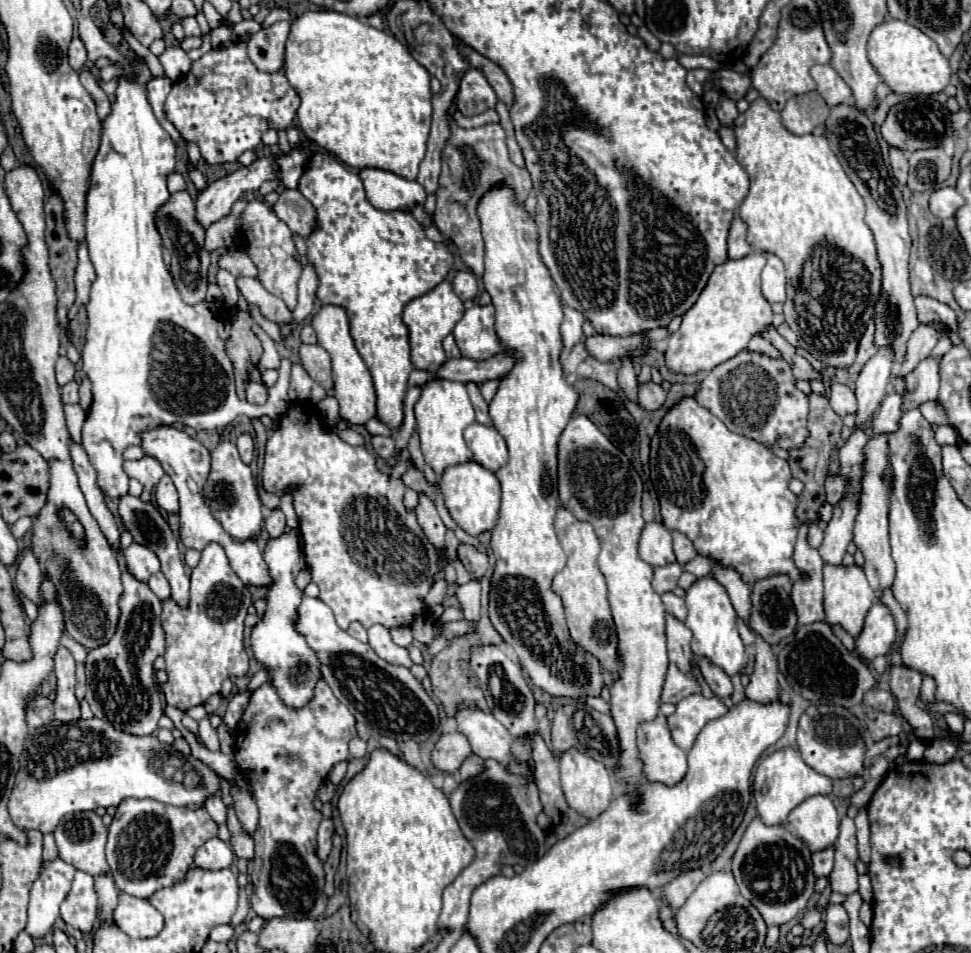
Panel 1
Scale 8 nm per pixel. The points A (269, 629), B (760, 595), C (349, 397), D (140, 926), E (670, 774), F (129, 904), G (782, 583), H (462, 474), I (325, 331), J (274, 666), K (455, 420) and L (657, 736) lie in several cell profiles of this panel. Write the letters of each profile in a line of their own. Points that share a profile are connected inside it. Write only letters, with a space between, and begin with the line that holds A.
A J
B G
C I
D F
E L
H
K

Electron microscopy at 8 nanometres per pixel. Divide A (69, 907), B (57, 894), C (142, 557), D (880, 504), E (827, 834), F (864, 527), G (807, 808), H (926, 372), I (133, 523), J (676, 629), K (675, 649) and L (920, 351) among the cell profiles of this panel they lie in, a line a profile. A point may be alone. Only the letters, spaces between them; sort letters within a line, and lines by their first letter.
A
B
C
D F
E G
H
I
J K
L

